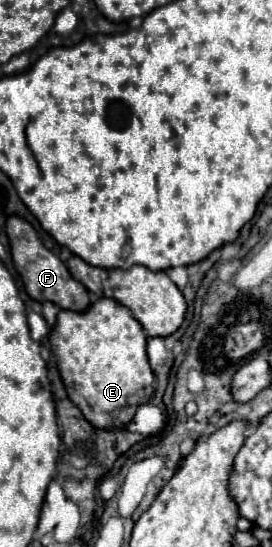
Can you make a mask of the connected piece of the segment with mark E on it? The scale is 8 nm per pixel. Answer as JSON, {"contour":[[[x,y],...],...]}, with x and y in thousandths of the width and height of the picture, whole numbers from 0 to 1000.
{"contour":[[[360,547],[316,569],[221,565],[176,623],[191,645],[206,649],[213,678],[243,704],[250,726],[338,777],[360,777],[368,784],[412,784],[419,777],[449,777],[449,784],[463,784],[493,762],[500,744],[551,733],[551,726],[566,722],[566,682],[544,667],[537,649],[537,605],[434,550]]]}

